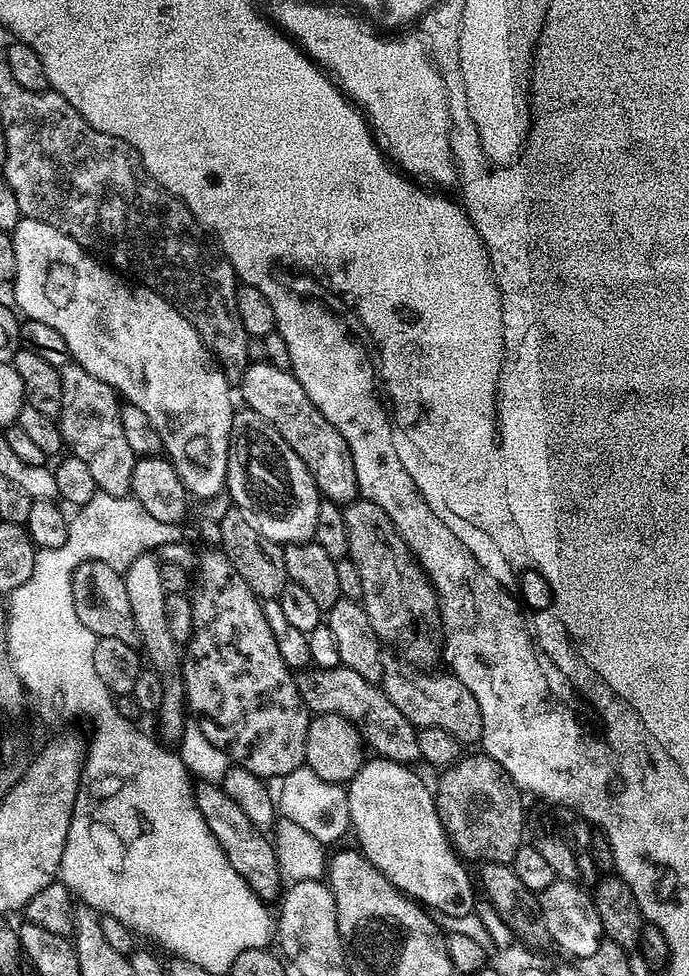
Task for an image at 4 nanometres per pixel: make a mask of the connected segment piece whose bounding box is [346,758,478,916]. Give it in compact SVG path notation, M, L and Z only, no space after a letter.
M373 759L346 785L351 831L356 832L359 851L395 888L421 905L444 916L470 914L477 907L478 892L473 877L471 880L464 869L465 861L448 842L436 813L433 789L427 788L407 763Z

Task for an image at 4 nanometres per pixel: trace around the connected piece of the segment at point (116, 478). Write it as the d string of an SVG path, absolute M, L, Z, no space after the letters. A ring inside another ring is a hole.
M75 362L65 364L60 369L60 377L62 378L62 400L58 423L67 451L73 456L82 458L82 462L86 462L86 467L90 469L90 475L94 477L99 491L111 496L128 496L132 491L132 475L138 457L134 450L130 450L130 442L126 442L126 430L122 430L120 417L122 404L116 389L94 378L94 374L82 370L82 366Z

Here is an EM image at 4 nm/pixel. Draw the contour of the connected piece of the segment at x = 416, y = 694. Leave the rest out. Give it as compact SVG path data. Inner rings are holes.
M385 663L382 689L394 704L417 729L438 727L460 741L461 745L476 744L482 734L482 710L478 710L478 702L474 702L474 694L462 686L457 676L432 676L436 674L420 674L417 680L407 680L400 673L401 665Z

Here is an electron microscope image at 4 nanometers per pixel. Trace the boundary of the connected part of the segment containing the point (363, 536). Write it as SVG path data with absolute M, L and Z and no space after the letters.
M357 498L352 501L351 504L344 508L344 517L346 518L346 534L350 534L350 546L348 547L347 559L354 562L354 566L358 566L358 574L362 577L362 603L366 614L370 618L370 626L374 626L374 634L378 634L381 645L393 648L398 655L399 659L403 661L405 665L413 664L414 667L420 668L416 670L432 670L437 663L441 663L444 654L444 619L440 613L440 597L436 594L436 587L432 585L431 580L428 579L428 575L424 573L423 568L420 567L420 561L416 559L413 551L409 548L408 544L400 536L399 528L394 526L391 515L381 505L377 504L375 499L372 498Z

